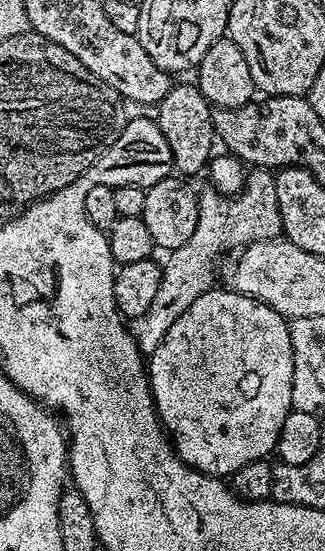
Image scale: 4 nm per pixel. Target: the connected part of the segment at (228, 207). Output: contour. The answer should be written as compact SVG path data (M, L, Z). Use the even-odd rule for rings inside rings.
M252 169L247 172L244 187L239 195L227 196L215 189L200 191L198 198L198 225L194 229L194 237L186 241L178 249L167 252L163 260L164 276L158 285L158 297L154 297L150 309L138 319L131 320L130 330L134 341L140 347L140 354L151 357L154 349L162 345L162 337L166 337L166 329L194 305L202 293L213 290L212 278L217 278L216 258L220 251L243 249L249 243L257 243L263 239L275 239L281 234L280 210L274 193L274 175L268 169Z

